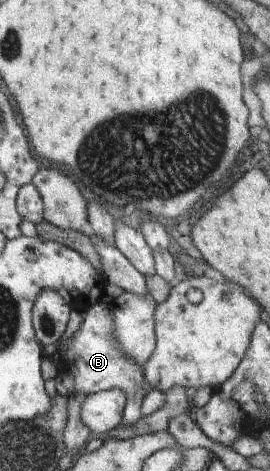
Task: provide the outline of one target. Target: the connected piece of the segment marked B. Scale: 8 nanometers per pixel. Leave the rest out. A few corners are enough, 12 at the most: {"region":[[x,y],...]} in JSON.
{"region":[[113,303],[92,305],[57,372],[76,391],[122,388],[145,416],[144,369],[119,346]]}

